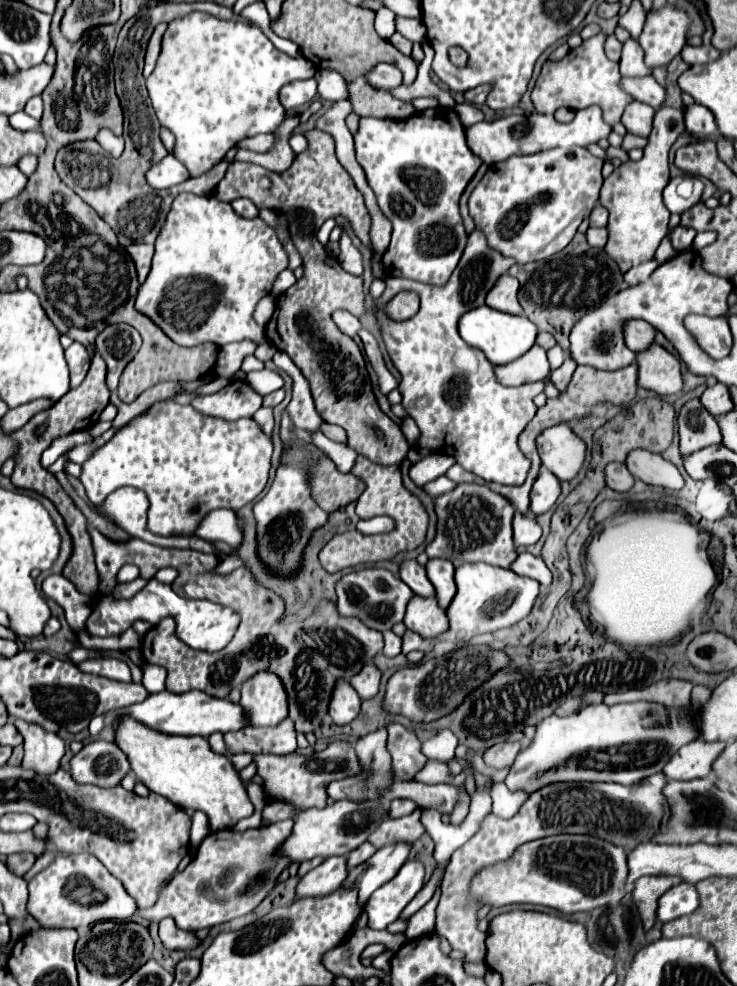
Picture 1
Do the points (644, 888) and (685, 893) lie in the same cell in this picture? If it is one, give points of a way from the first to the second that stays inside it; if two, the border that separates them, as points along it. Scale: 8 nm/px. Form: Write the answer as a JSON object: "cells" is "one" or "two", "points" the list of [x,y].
{"cells":"two","points":[[657,919],[656,908],[659,897],[661,895],[664,895],[664,892],[667,892],[670,888],[680,885],[683,881]]}

